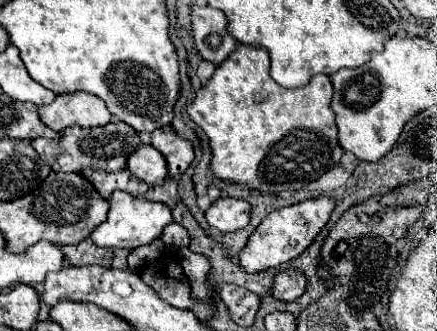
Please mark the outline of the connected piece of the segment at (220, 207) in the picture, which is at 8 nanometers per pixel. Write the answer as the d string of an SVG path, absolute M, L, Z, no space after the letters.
M219 198L215 200L209 210L205 212L205 218L209 226L217 228L219 232L235 232L243 228L249 222L251 204L237 198Z

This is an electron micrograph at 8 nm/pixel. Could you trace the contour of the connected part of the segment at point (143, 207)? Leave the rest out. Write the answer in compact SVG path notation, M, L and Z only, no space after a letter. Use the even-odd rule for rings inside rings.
M117 190L109 198L107 220L91 232L91 240L101 248L127 248L127 250L133 250L133 248L139 248L143 244L151 244L155 238L161 236L161 230L171 222L173 222L173 218L171 218L171 212L169 212L167 204L133 198L131 194Z

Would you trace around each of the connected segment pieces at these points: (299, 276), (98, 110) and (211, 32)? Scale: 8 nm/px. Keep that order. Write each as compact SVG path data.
M287 268L275 276L271 296L281 302L291 302L297 300L305 292L305 288L307 288L305 274L295 268Z
M87 92L59 94L51 104L39 106L39 116L41 122L55 132L61 132L73 124L103 126L113 118L101 100Z
M191 6L189 14L199 56L219 66L237 48L237 40L225 32L225 16L221 16L217 8L209 6Z

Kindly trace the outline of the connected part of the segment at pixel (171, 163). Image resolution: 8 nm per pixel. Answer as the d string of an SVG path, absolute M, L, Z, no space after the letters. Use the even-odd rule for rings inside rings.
M157 130L151 134L151 144L165 156L169 176L183 174L193 160L193 146L179 138L173 130Z

